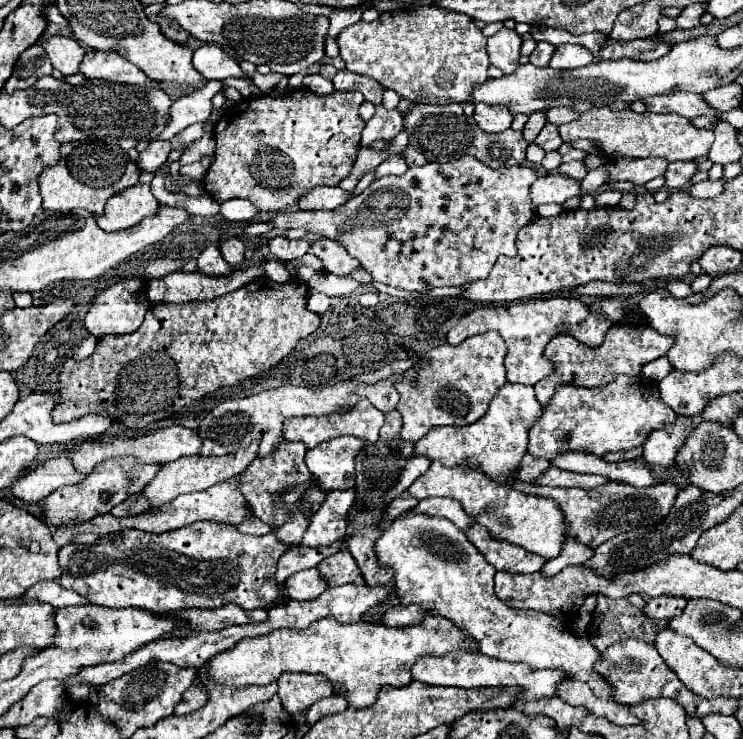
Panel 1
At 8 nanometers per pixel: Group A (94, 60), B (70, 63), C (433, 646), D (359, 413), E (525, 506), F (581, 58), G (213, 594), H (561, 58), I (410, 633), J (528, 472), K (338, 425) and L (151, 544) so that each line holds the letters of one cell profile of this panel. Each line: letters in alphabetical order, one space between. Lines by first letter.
A
B
C I
D K
E
F H
G L
J

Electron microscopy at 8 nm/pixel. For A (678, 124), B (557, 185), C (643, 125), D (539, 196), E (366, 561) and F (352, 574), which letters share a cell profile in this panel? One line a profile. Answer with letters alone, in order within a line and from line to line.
A C
B D
E
F

